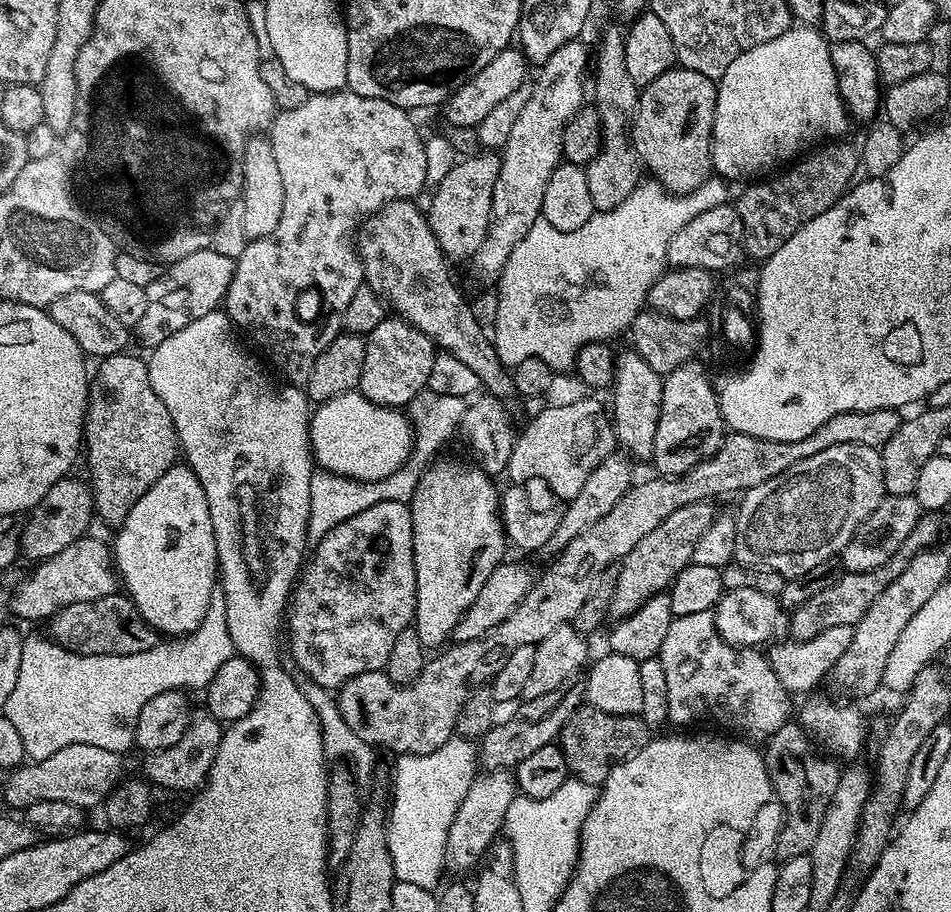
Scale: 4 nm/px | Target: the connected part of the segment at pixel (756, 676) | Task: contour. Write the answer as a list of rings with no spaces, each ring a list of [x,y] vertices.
[[[715,611],[673,618],[658,658],[666,670],[668,719],[673,725],[709,720],[712,724],[721,724],[724,727],[721,729],[737,737],[747,738],[752,742],[764,742],[775,737],[776,731],[789,723],[793,715],[793,697],[782,686],[782,682],[778,682],[778,674],[774,674],[767,655],[756,648],[736,648],[733,644],[727,644],[716,629]]]

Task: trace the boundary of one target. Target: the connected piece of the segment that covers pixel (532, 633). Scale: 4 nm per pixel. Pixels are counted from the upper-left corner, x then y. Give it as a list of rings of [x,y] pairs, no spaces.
[[[879,408],[869,412],[834,414],[834,418],[830,418],[830,422],[818,426],[818,430],[814,430],[814,434],[810,434],[798,442],[774,442],[773,440],[754,438],[750,434],[732,432],[725,435],[722,446],[713,456],[698,462],[696,466],[686,470],[681,476],[656,474],[653,475],[653,480],[644,480],[641,484],[639,482],[633,483],[628,492],[622,494],[622,498],[619,498],[618,502],[602,518],[598,519],[594,526],[587,527],[582,534],[578,534],[551,561],[553,564],[541,576],[539,573],[535,577],[532,589],[526,594],[526,598],[522,598],[522,602],[518,602],[518,606],[506,618],[506,622],[494,626],[494,630],[490,630],[490,634],[482,634],[482,638],[474,638],[470,642],[456,642],[437,651],[433,655],[436,657],[433,660],[431,657],[425,663],[422,674],[418,674],[418,678],[414,678],[414,682],[409,684],[397,686],[389,678],[387,672],[383,670],[363,672],[350,678],[341,686],[336,696],[336,705],[342,714],[342,722],[346,722],[346,726],[350,726],[350,730],[354,730],[354,734],[358,734],[358,738],[362,738],[362,742],[371,744],[380,750],[389,748],[390,751],[394,752],[393,754],[426,755],[430,754],[431,751],[438,750],[443,743],[454,736],[458,710],[462,710],[462,702],[466,702],[466,698],[470,698],[472,691],[475,688],[485,687],[491,682],[498,674],[498,670],[502,670],[506,658],[510,658],[510,654],[514,654],[514,650],[531,644],[538,645],[542,642],[542,638],[554,634],[554,630],[571,625],[574,614],[578,614],[582,602],[586,602],[586,597],[590,594],[590,586],[594,586],[594,578],[598,578],[598,574],[602,574],[602,570],[606,570],[611,564],[620,564],[624,561],[626,554],[630,554],[630,550],[634,550],[634,546],[638,546],[638,542],[642,542],[642,538],[646,538],[646,534],[650,534],[650,530],[654,530],[654,526],[658,526],[658,522],[662,522],[662,518],[670,518],[670,514],[674,514],[674,510],[682,510],[682,506],[690,506],[694,502],[715,501],[717,499],[715,496],[724,496],[727,492],[737,492],[737,494],[749,492],[754,486],[762,486],[762,482],[770,482],[770,478],[778,478],[778,474],[782,474],[790,466],[794,466],[794,462],[802,462],[802,458],[810,458],[810,454],[818,454],[830,446],[857,444],[879,450],[884,447],[886,442],[890,442],[890,438],[894,438],[894,434],[901,423],[902,416],[897,409]]]

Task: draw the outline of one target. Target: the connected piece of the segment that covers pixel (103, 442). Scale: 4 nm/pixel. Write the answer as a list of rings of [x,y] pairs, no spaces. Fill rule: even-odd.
[[[121,354],[106,356],[94,368],[88,393],[88,410],[84,413],[82,448],[88,452],[92,471],[94,504],[97,509],[112,508],[117,518],[123,517],[132,501],[154,483],[164,471],[166,462],[178,456],[176,427],[150,385],[143,359]]]

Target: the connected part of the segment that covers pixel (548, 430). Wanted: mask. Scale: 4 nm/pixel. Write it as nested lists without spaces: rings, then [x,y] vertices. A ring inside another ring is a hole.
[[[596,400],[553,403],[525,424],[510,450],[506,476],[512,480],[541,480],[562,502],[575,498],[591,471],[618,448],[609,409]]]

